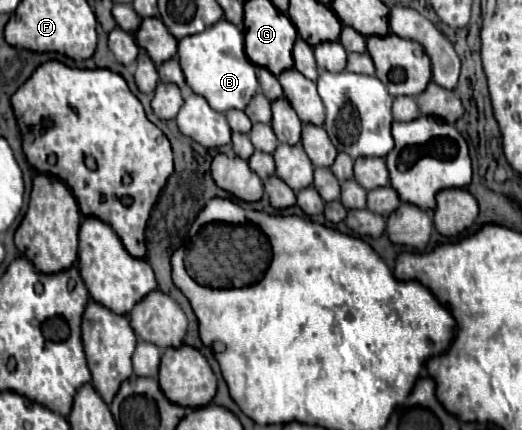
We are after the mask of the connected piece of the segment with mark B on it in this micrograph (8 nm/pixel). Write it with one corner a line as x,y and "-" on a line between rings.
226,18
200,34
192,34
178,42
178,60
188,86
204,96
214,110
244,110
258,92
256,66
244,54
244,34

